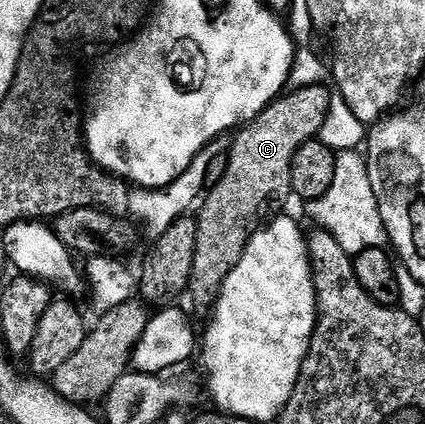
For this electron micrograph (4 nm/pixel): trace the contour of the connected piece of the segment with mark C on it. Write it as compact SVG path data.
M319 83L302 88L294 87L275 97L259 117L254 118L237 134L239 137L235 139L234 146L229 147L228 171L225 172L220 183L208 189L202 210L197 210L196 213L198 219L196 259L192 263L188 289L191 294L194 292L194 297L200 304L209 306L217 298L224 279L244 255L246 244L263 224L262 216L269 211L270 205L276 204L281 197L291 196L294 156L306 143L319 136L321 129L328 125L328 118L332 113L330 93L324 86L325 84Z

